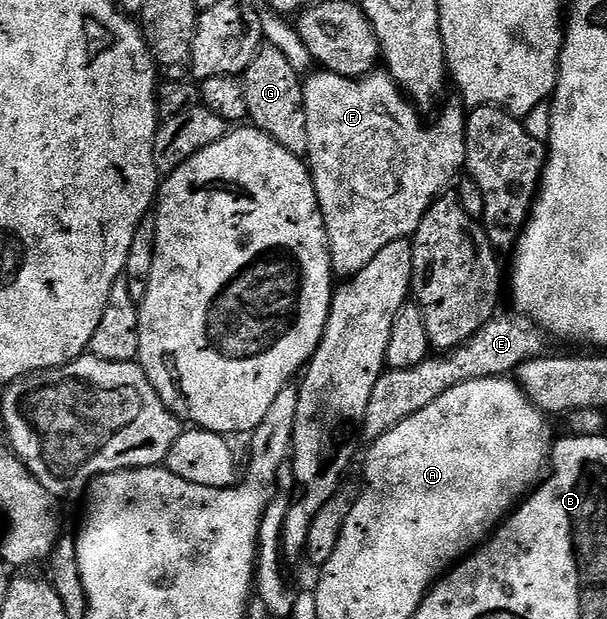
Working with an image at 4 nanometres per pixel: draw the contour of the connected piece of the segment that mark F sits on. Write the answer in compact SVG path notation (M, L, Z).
M316 70L312 77L304 80L308 135L306 163L312 174L324 229L328 232L332 270L337 277L357 276L374 262L382 246L411 238L426 210L449 191L448 183L461 175L459 172L465 167L466 158L466 112L459 103L456 104L450 105L437 118L433 128L427 128L420 121L421 113L409 103L387 71L373 70L367 76L353 78Z

